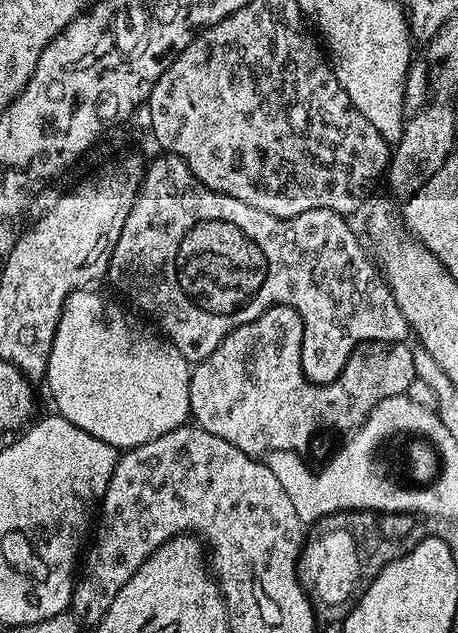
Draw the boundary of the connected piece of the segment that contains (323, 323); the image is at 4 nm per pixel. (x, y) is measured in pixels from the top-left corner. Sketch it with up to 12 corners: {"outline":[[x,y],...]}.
{"outline":[[146,167],[106,277],[198,364],[269,308],[327,386],[407,342],[346,217]]}

